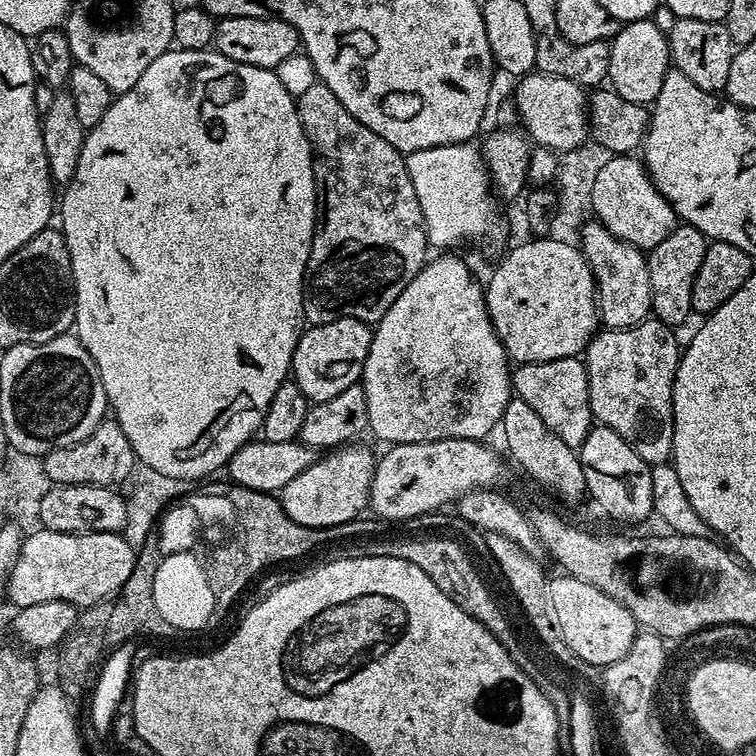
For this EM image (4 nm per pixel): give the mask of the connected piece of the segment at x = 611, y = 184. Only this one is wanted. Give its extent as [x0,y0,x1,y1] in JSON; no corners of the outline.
[590,154,678,250]

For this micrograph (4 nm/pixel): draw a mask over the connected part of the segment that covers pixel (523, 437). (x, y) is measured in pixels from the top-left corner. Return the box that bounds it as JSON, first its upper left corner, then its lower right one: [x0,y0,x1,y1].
[502,398,586,500]

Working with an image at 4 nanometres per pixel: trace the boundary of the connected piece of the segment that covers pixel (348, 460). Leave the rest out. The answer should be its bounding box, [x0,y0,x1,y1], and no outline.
[278,446,377,528]

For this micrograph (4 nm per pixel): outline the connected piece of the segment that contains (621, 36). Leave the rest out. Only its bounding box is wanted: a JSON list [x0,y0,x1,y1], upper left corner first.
[607,19,670,105]

